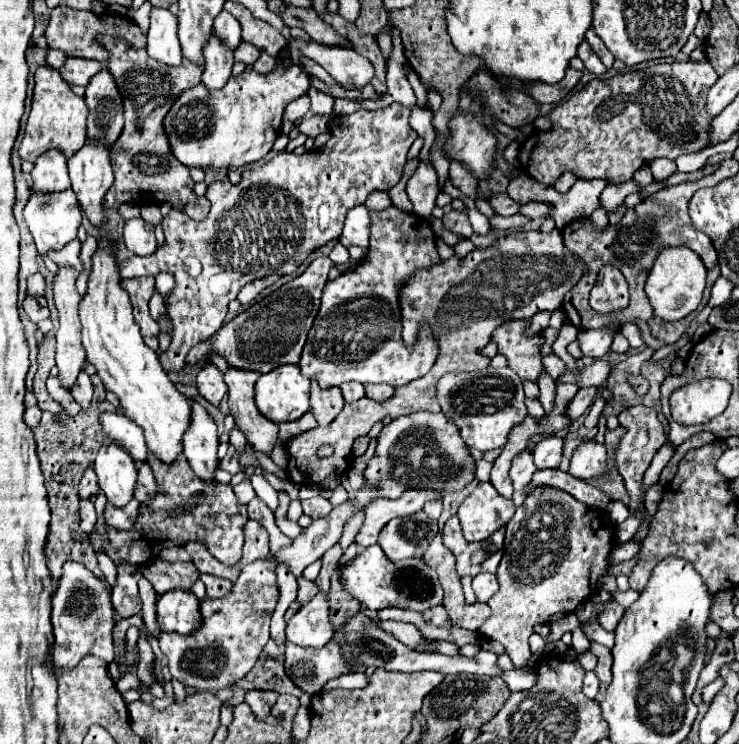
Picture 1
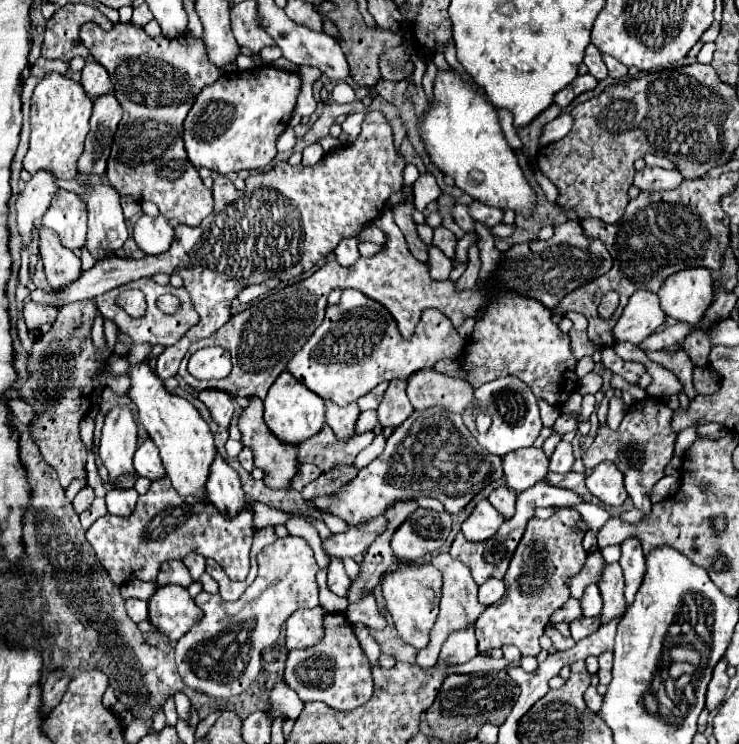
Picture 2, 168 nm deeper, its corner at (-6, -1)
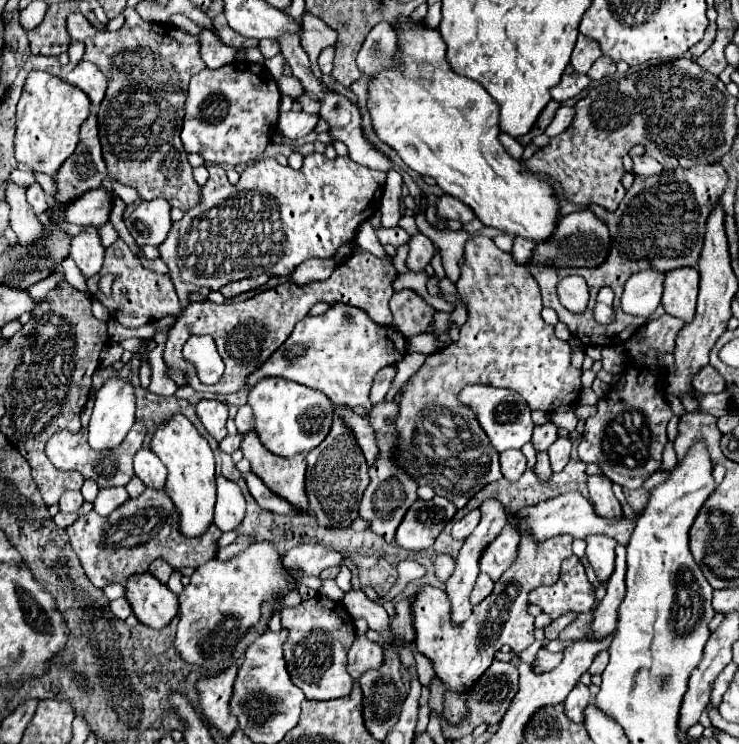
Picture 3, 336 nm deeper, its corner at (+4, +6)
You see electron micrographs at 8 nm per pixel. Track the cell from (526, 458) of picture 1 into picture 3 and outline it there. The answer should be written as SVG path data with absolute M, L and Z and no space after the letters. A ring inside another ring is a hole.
M509 449L501 453L501 471L509 481L517 481L527 469L527 459L519 449Z

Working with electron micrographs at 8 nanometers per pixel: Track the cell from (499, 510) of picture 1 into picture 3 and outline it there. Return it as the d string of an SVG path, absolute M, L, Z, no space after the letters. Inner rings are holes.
M473 509L473 511L469 511L463 519L459 519L459 521L453 525L451 535L453 535L455 539L465 541L465 537L469 537L469 533L473 533L473 529L479 525L479 521L481 521L481 513L479 513L479 509Z

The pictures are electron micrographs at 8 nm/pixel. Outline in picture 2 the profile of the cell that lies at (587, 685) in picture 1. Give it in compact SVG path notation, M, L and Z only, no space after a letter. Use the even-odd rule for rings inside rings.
M589 686L587 692L585 692L585 704L587 704L587 708L589 708L591 712L599 712L599 708L601 708L601 704L603 704L603 696L601 696L593 686Z

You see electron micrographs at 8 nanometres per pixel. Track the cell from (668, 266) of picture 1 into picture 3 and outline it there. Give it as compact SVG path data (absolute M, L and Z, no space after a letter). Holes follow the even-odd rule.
M695 267L669 271L665 275L665 289L661 297L665 313L689 323L695 315L697 289L699 289L699 273Z

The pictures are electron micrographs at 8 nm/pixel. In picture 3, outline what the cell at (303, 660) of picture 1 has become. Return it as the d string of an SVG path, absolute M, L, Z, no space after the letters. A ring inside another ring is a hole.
M317 595L297 607L285 607L281 611L281 623L289 629L289 637L283 645L287 671L305 697L311 701L329 701L349 695L353 681L347 673L347 651L355 641L355 625L345 605Z

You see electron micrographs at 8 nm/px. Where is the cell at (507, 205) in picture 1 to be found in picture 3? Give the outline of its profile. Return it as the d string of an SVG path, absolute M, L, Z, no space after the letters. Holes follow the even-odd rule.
M443 195L439 199L437 215L445 217L445 219L457 219L461 223L469 223L475 219L475 213L469 209L469 205L463 205L463 201L459 201L451 195Z

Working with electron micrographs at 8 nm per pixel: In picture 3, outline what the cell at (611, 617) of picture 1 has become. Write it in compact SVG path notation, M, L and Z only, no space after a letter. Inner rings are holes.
M589 535L587 539L587 557L595 569L597 583L603 585L609 581L615 563L615 539L605 535Z

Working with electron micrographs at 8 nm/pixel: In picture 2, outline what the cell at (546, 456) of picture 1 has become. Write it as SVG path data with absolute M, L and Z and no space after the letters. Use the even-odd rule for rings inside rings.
M561 440L561 442L557 444L557 448L555 448L555 452L553 452L553 458L549 460L549 470L565 474L565 472L571 470L573 462L575 462L575 458L573 458L571 444L565 442L565 440Z

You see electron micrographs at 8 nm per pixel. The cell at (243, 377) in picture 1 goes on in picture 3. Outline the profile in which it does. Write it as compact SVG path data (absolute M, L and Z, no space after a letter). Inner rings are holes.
M255 431L243 435L243 457L251 463L251 471L279 497L287 499L295 509L307 511L305 495L305 457L277 457L269 453L259 441Z

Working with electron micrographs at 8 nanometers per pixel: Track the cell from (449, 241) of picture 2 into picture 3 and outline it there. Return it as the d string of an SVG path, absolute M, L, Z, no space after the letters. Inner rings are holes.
M419 231L419 233L411 235L409 247L411 247L411 251L409 251L407 267L409 267L411 271L421 271L421 269L425 269L425 265L427 265L427 263L431 261L431 257L433 257L433 241Z

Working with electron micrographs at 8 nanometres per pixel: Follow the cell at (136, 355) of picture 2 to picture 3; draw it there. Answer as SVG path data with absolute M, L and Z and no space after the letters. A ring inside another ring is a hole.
M113 343L113 345L107 345L103 351L101 351L101 365L103 367L109 367L113 361L119 361L123 355L123 347Z

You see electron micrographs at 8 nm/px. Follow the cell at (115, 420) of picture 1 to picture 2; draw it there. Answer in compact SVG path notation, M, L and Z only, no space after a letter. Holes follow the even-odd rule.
M147 438L135 452L135 472L139 476L145 476L149 480L159 480L159 478L165 478L167 472L161 464L161 458L159 458L159 450L157 446L153 444L151 438Z

